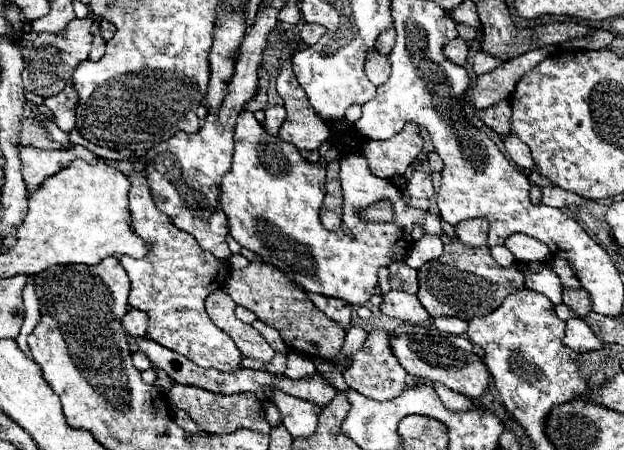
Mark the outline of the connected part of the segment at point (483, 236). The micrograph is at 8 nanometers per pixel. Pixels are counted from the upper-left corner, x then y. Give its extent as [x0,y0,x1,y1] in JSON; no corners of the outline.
[455,218,489,246]

